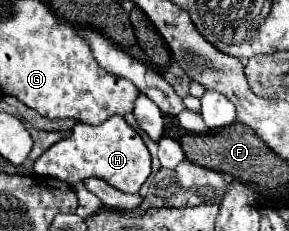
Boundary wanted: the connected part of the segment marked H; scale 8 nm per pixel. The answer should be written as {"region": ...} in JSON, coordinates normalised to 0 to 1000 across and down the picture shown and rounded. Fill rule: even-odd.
{"region":[[[384,502],[343,545],[266,528],[239,597],[183,623],[142,684],[121,693],[114,736],[135,762],[176,762],[246,805],[322,762],[363,779],[419,831],[474,840],[522,753],[522,667],[488,589],[433,528],[426,502]]]}

